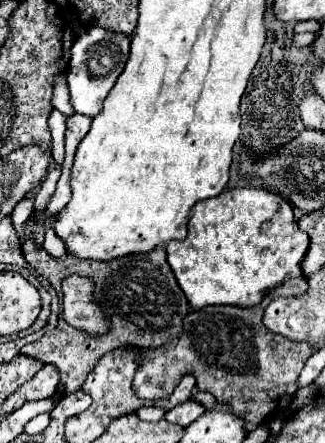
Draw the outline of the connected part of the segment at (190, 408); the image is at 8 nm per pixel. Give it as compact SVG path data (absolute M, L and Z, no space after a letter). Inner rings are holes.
M189 399L185 403L179 403L177 407L173 407L171 411L167 411L165 419L169 423L177 423L181 427L187 427L191 425L195 419L199 419L199 415L205 413L205 407L201 403L197 403L195 399Z

